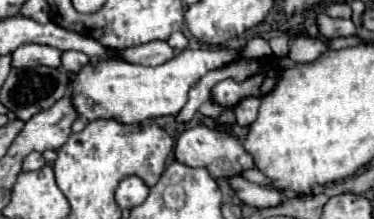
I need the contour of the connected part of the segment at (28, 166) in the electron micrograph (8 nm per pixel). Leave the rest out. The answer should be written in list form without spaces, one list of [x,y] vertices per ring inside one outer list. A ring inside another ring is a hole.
[[[30,152],[30,154],[24,158],[22,170],[24,170],[24,172],[30,172],[30,170],[40,170],[44,164],[46,164],[46,160],[42,158],[42,154],[40,154],[40,152]]]

